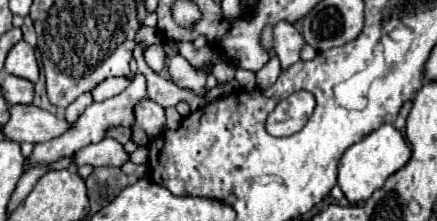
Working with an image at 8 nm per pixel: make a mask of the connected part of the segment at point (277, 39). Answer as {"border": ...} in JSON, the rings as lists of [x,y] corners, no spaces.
{"border":[[[281,21],[273,29],[273,49],[281,61],[283,69],[289,69],[293,63],[299,61],[299,53],[305,45],[303,35],[287,21]]]}

